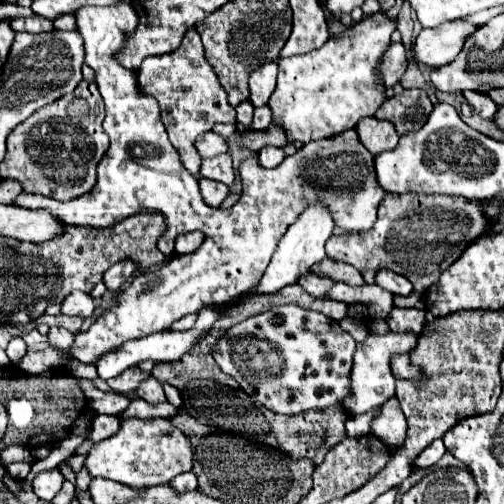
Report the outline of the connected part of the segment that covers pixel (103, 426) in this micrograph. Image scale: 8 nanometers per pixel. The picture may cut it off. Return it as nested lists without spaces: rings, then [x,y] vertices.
[[[96,415],[94,427],[92,427],[92,433],[90,433],[90,439],[98,443],[102,439],[112,437],[118,429],[120,429],[120,421],[118,421],[116,415]]]

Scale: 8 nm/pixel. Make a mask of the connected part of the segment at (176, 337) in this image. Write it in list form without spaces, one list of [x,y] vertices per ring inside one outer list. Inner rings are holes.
[[[204,307],[200,313],[198,313],[198,321],[192,329],[188,331],[160,331],[160,333],[152,333],[148,337],[142,337],[142,339],[134,339],[134,341],[126,341],[124,345],[120,345],[116,351],[108,351],[104,357],[100,357],[96,361],[96,369],[98,369],[98,377],[100,379],[110,379],[110,377],[118,377],[124,369],[132,367],[132,365],[138,365],[140,361],[144,359],[154,359],[156,363],[158,361],[174,361],[174,359],[180,359],[184,353],[188,353],[188,349],[200,341],[200,337],[220,319],[220,311],[218,307]]]

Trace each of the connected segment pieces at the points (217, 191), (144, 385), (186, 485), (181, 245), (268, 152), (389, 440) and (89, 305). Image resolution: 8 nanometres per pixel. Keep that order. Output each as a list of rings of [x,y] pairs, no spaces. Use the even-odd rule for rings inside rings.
[[[200,179],[200,191],[202,191],[202,199],[210,207],[218,207],[228,195],[228,187],[220,185],[218,181],[204,181],[204,179]]]
[[[148,377],[146,381],[142,381],[140,387],[136,389],[136,393],[138,393],[138,397],[142,397],[144,401],[148,401],[150,405],[158,405],[158,403],[164,403],[164,401],[166,401],[162,383],[156,381],[154,377]]]
[[[188,471],[188,473],[182,473],[178,475],[176,479],[172,479],[170,483],[176,491],[180,493],[186,493],[186,491],[194,491],[198,487],[198,479],[196,479],[196,473],[194,471]]]
[[[200,231],[182,233],[174,241],[174,253],[178,253],[178,255],[192,253],[192,251],[196,251],[202,245],[202,241],[204,241],[204,233],[200,233]]]
[[[264,147],[258,155],[260,155],[260,165],[276,167],[276,165],[280,165],[284,161],[286,151],[280,149],[280,147]]]
[[[396,397],[388,403],[384,403],[378,411],[378,415],[374,417],[372,425],[370,425],[370,433],[374,437],[378,437],[390,451],[390,455],[394,455],[406,441],[406,417],[396,401]]]
[[[72,293],[64,299],[62,303],[62,313],[64,315],[78,315],[78,317],[92,317],[96,311],[96,305],[90,295],[86,293]]]

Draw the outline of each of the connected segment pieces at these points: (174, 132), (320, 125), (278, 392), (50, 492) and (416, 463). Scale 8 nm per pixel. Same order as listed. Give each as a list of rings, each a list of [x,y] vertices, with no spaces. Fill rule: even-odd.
[[[188,29],[182,45],[164,57],[148,57],[136,71],[140,89],[158,99],[162,123],[168,131],[170,143],[178,149],[184,167],[198,177],[200,155],[194,147],[198,135],[210,131],[216,123],[236,123],[236,111],[228,105],[224,89],[216,81],[214,69],[204,61],[204,49],[196,29]]]
[[[374,13],[342,35],[330,37],[320,49],[278,61],[278,83],[268,107],[272,109],[274,123],[286,129],[290,143],[304,145],[314,139],[334,137],[376,113],[386,97],[376,85],[374,71],[380,55],[390,45],[394,29],[394,21],[388,21],[384,13]]]
[[[280,305],[232,325],[226,331],[226,337],[220,337],[212,347],[212,357],[224,373],[232,375],[238,385],[266,409],[282,415],[298,415],[308,409],[342,403],[342,399],[348,395],[346,387],[354,349],[356,341],[334,319],[296,305]]]
[[[50,469],[50,471],[42,471],[34,477],[32,485],[34,485],[34,493],[44,499],[44,501],[52,501],[54,495],[60,491],[64,483],[62,473],[58,473],[58,469]]]
[[[436,439],[432,445],[428,445],[428,447],[412,461],[412,467],[414,467],[414,469],[428,469],[428,467],[436,465],[436,463],[442,459],[444,453],[446,453],[446,447],[444,447],[442,439]]]

